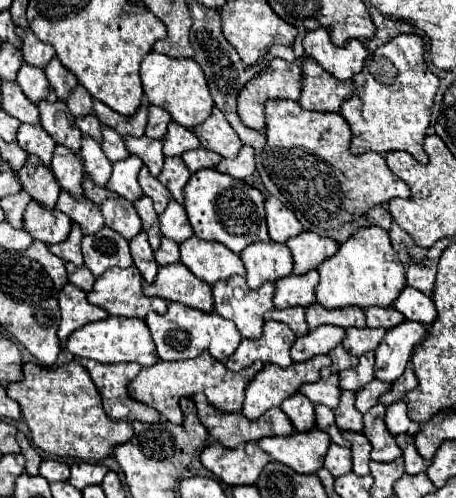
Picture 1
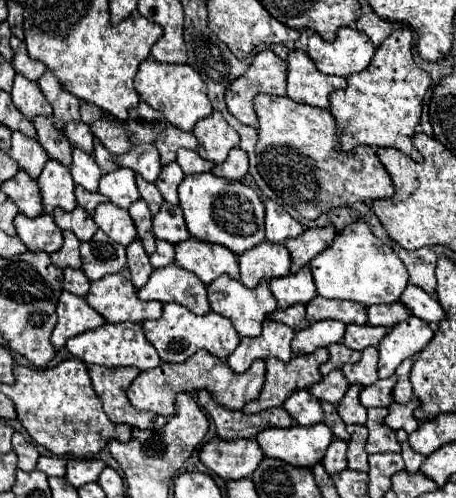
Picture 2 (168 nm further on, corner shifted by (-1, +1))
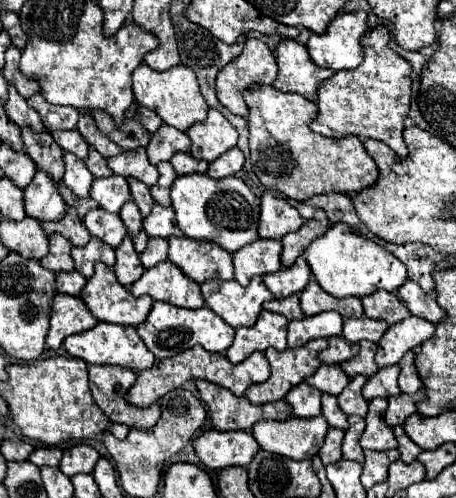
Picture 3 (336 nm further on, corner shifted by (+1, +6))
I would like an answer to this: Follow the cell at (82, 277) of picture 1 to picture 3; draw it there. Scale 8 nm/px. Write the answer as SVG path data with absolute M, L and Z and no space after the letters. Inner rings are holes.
M60 272L56 274L56 290L62 294L78 296L86 284L86 278L80 272Z

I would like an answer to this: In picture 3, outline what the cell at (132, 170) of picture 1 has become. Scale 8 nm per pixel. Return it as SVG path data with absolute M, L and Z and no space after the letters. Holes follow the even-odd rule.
M112 174L108 178L96 178L90 196L108 212L120 212L122 204L130 200L130 186L124 176Z

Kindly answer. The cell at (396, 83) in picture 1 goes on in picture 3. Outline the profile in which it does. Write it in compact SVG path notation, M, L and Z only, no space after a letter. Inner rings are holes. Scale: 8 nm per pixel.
M376 26L362 38L364 62L354 70L340 70L318 88L318 116L310 128L328 138L358 136L388 144L400 158L408 156L402 138L404 120L410 112L412 66L390 48L390 30Z

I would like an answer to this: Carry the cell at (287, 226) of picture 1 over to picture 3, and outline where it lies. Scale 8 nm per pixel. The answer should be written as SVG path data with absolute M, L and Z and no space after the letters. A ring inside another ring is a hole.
M264 192L260 204L260 228L258 234L262 238L280 240L288 232L296 232L302 226L302 216L296 208L292 208L284 198Z

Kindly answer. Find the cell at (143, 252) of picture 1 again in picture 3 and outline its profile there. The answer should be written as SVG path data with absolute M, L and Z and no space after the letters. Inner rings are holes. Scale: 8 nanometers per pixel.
M130 236L122 240L122 244L116 248L116 264L114 264L116 278L122 286L132 286L144 272L140 264L140 256L134 252L134 244Z

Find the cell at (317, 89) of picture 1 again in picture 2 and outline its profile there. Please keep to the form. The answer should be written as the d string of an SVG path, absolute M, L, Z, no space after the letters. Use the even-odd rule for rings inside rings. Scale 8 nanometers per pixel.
M292 49L288 53L288 97L292 101L326 109L328 95L344 87L344 77L320 73L304 51Z

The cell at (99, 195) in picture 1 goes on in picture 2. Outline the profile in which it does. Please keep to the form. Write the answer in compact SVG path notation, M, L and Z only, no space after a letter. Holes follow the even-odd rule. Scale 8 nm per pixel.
M80 185L74 189L74 195L76 195L76 203L78 203L82 209L86 209L90 215L94 213L96 205L108 201L104 195L100 195L100 193L90 193L90 191L86 191L86 189L80 187Z

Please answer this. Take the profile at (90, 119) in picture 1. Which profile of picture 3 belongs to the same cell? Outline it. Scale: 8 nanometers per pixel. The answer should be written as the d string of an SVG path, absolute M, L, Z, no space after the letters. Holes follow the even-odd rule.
M66 130L66 132L52 132L54 140L60 144L62 150L76 154L78 158L86 160L88 156L88 144L82 140L82 134L78 130Z

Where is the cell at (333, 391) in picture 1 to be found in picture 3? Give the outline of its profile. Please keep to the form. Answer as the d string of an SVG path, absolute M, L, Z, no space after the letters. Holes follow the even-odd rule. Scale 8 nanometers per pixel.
M322 364L310 378L306 378L306 382L314 388L318 388L320 392L326 392L326 394L332 394L332 396L338 396L346 384L348 384L348 376L346 372L338 366L338 364Z

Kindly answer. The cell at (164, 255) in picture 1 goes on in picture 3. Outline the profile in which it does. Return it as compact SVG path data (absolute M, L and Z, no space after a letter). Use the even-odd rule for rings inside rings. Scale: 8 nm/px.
M150 238L148 248L140 254L140 262L144 268L152 268L158 262L168 258L168 240L166 238Z

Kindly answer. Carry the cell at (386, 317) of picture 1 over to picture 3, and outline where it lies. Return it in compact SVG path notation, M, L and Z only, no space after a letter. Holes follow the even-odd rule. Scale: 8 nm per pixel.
M376 290L374 294L362 298L362 304L364 304L364 314L368 318L386 320L388 324L396 324L410 316L404 302L400 302L396 294L386 292L386 290Z

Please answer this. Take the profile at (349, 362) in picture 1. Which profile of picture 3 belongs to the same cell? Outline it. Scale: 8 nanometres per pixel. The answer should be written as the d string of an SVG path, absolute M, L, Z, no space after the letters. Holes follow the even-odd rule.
M330 336L328 348L320 352L322 364L342 364L358 354L358 344L348 344L342 336Z

